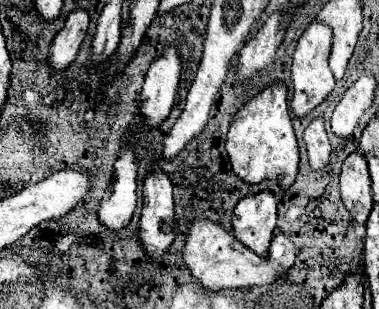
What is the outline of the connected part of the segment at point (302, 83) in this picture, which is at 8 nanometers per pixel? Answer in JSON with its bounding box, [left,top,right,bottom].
[290,19,336,117]

